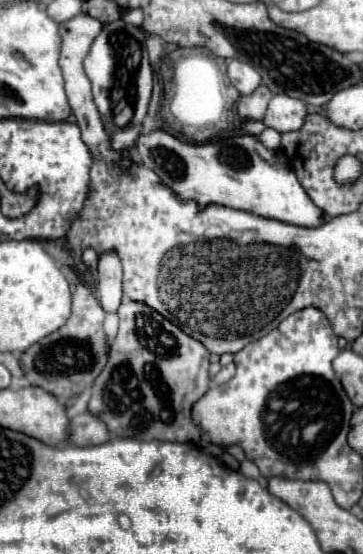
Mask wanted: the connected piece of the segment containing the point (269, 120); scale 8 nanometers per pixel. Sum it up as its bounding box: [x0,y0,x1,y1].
[263,94,307,132]

